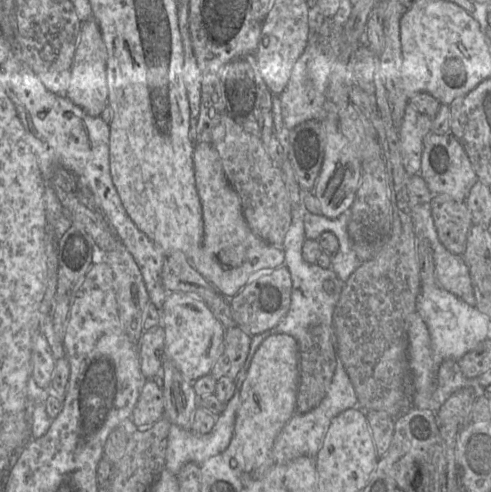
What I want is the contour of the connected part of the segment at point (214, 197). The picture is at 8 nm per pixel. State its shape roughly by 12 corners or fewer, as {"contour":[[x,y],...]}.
{"contour":[[195,143],[203,238],[185,252],[225,298],[282,247],[248,227],[211,143]]}

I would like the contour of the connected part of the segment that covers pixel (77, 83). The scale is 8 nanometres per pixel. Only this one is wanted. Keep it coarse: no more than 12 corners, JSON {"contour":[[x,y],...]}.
{"contour":[[81,21],[67,97],[90,116],[107,106],[107,52]]}

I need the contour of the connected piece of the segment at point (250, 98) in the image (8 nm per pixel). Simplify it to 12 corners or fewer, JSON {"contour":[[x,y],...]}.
{"contour":[[255,53],[220,72],[225,114],[262,142],[274,134],[272,93]]}

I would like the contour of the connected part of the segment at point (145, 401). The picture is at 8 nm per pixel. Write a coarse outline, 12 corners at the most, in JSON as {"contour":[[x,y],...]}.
{"contour":[[148,379],[140,391],[131,420],[149,427],[162,417],[161,386]]}

